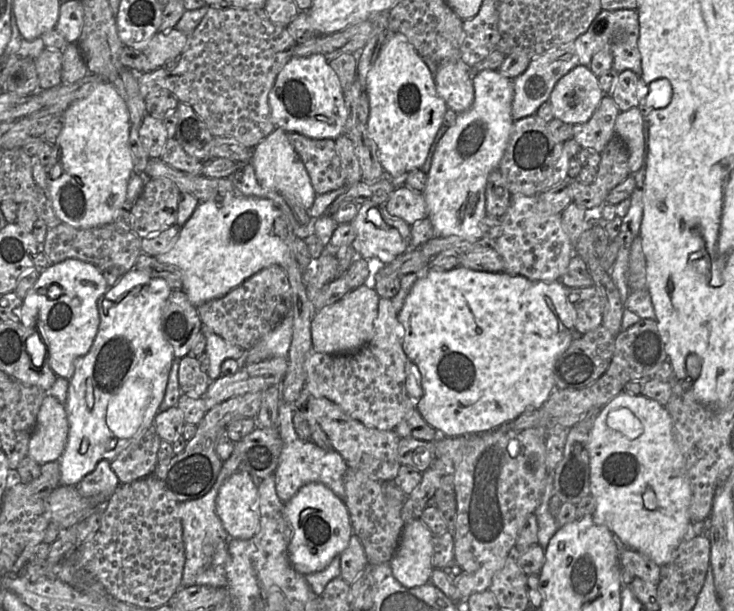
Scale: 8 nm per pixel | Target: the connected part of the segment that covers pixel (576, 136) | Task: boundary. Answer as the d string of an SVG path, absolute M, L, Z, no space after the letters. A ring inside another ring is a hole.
M605 94L591 118L582 124L573 126L572 139L581 148L601 153L615 135L615 121L620 112L613 98Z

